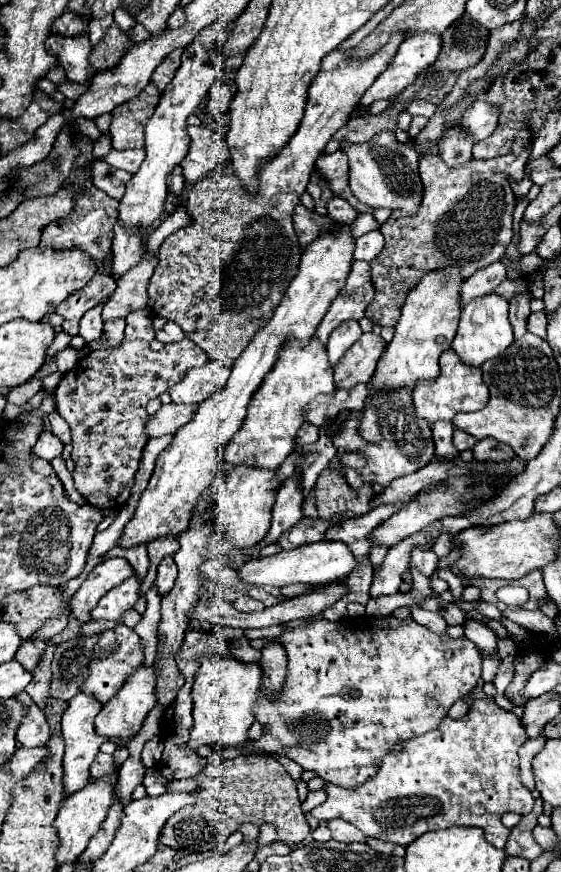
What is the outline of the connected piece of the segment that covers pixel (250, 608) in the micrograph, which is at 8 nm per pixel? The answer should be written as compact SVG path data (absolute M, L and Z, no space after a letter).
M241 594L241 596L237 596L237 598L235 598L233 608L235 608L235 610L239 610L239 612L257 612L257 610L263 610L265 606L263 606L263 602L259 602L259 600L251 598L251 596Z

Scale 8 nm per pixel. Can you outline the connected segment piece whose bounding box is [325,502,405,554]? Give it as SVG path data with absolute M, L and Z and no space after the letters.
M381 504L373 508L369 514L355 518L355 520L345 520L337 530L327 530L325 538L327 540L339 540L345 542L349 548L353 548L353 554L369 554L371 548L371 532L381 526L391 514L401 510L405 504Z

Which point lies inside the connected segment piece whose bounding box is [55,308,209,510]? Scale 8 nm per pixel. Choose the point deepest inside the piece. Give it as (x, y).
(103, 398)

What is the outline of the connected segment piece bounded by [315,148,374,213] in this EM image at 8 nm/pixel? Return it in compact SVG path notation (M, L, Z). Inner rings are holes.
M339 148L333 154L323 154L315 166L321 170L321 174L327 178L331 190L335 192L335 196L345 198L359 213L372 213L373 208L359 202L349 188L349 158L347 154Z

